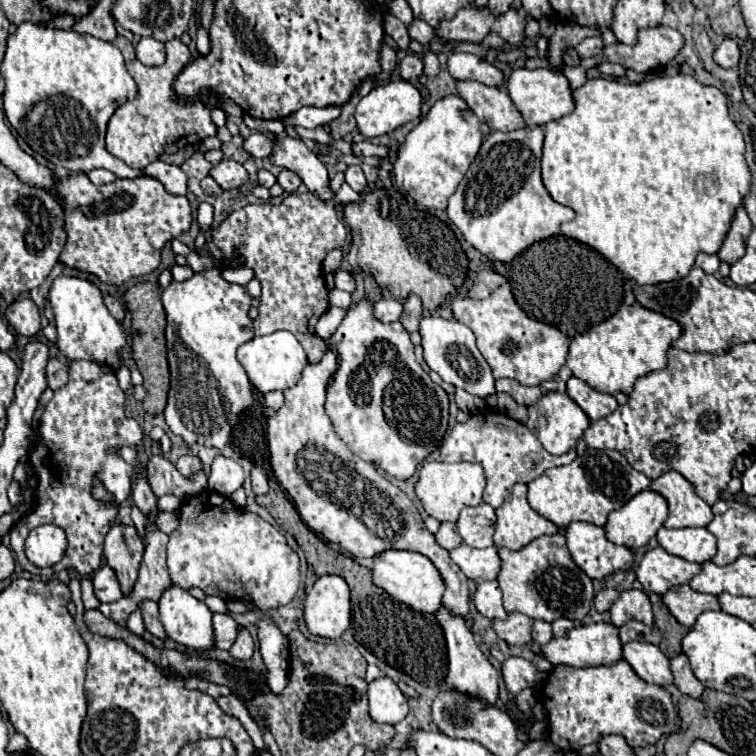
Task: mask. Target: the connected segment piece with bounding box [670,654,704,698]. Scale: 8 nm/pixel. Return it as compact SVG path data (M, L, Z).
M678 654L670 660L670 670L672 670L672 676L674 676L672 684L678 688L680 694L686 694L686 696L692 696L692 698L702 696L704 686L692 674L692 670L688 666L688 658L684 658L684 654Z

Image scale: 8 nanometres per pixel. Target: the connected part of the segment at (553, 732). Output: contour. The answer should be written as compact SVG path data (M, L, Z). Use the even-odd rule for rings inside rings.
M628 662L592 668L554 668L542 686L542 704L548 710L550 742L562 752L580 752L582 746L598 744L604 736L624 736L630 748L652 746L664 734L678 730L678 718L670 694L658 686L636 678Z

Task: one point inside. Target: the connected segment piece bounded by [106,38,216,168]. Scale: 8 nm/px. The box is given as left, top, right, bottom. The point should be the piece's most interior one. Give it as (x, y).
(155, 121)

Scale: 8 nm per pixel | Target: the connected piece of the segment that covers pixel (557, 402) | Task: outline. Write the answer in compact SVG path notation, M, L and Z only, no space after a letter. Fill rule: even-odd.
M546 392L536 404L528 406L526 426L532 430L532 434L538 436L538 440L550 454L566 454L572 446L576 446L576 440L582 436L588 424L590 424L590 418L582 412L582 408L568 394Z

